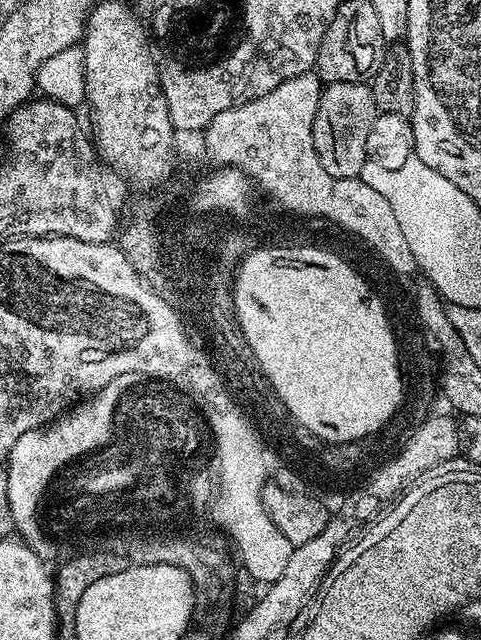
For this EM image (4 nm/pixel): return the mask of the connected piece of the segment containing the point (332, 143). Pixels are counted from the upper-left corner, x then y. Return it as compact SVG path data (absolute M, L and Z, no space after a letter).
M330 82L321 89L312 131L318 160L322 160L322 168L326 168L330 176L354 178L359 175L364 163L369 161L366 138L377 115L371 85L363 82Z

